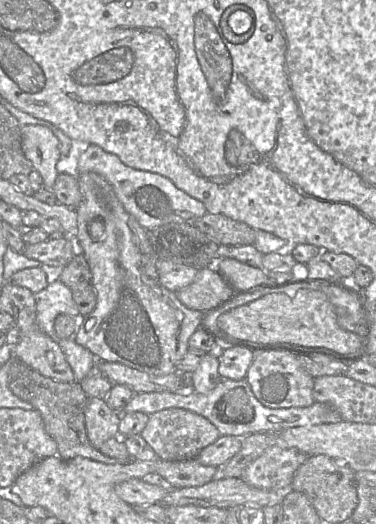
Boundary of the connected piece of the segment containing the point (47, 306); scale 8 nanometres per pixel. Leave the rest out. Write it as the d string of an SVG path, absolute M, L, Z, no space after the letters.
M55 276L51 277L45 289L34 293L36 322L40 330L57 343L61 341L54 329L54 321L58 315L67 314L73 317L76 322L76 330L83 318L73 300L72 294L72 289Z

